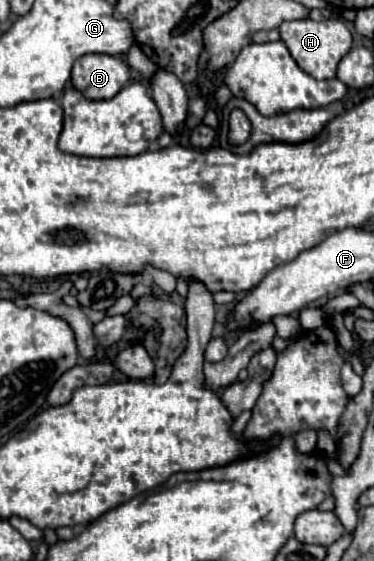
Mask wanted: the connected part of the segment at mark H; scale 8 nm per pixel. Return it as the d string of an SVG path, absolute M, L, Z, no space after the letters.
M333 17L329 21L313 21L313 19L283 21L279 27L279 33L281 33L281 41L287 45L291 57L297 61L297 65L315 79L333 79L337 73L339 61L351 49L351 43L353 43L351 31L337 17Z

